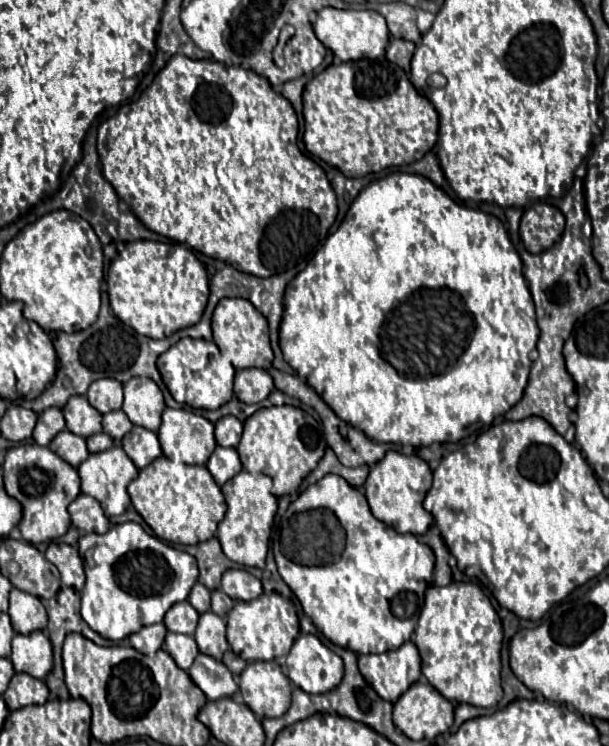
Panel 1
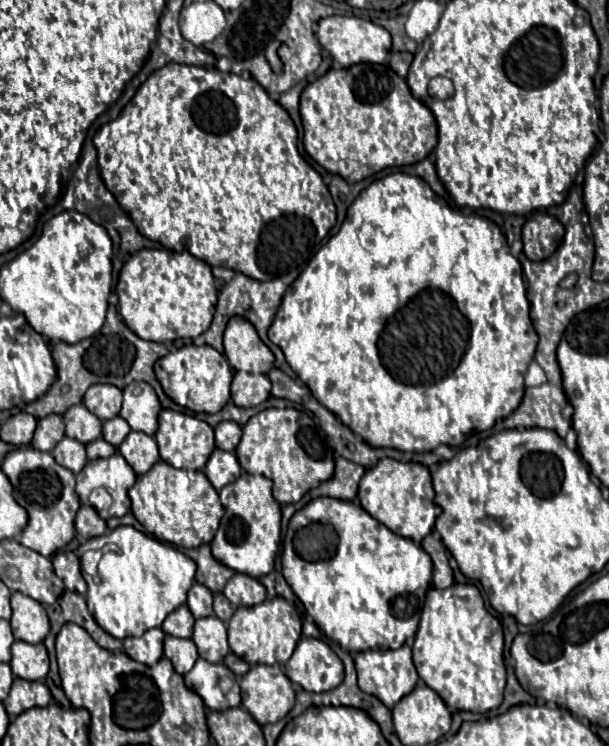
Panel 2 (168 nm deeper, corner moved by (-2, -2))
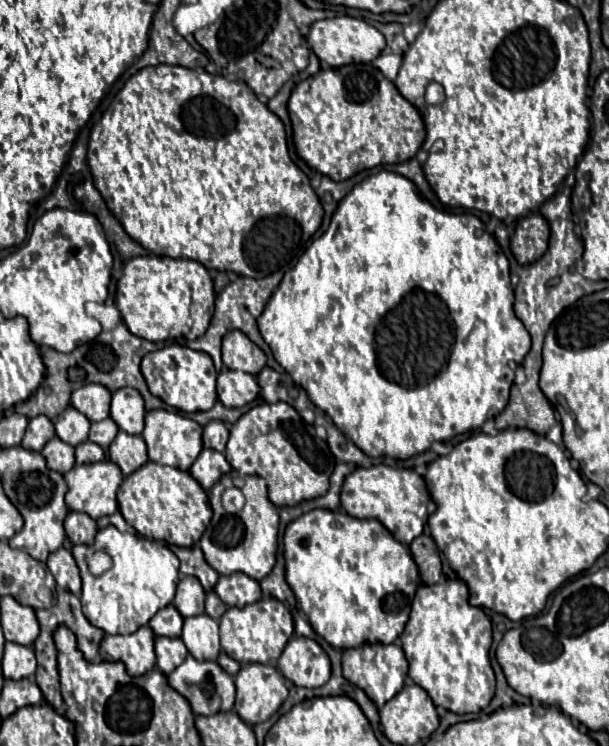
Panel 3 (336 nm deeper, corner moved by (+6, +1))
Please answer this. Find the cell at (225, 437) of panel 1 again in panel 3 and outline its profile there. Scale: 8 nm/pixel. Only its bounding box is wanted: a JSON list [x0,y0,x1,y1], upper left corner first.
[204,420,228,452]

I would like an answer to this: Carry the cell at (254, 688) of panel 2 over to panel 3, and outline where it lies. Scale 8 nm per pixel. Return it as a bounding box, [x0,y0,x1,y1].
[234,664,288,724]

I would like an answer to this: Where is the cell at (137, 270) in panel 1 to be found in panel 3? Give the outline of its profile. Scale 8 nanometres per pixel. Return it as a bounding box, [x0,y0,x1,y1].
[116,256,214,342]

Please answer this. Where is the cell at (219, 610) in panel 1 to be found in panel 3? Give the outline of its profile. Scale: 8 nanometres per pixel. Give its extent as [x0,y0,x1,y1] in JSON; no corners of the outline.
[206,592,226,622]

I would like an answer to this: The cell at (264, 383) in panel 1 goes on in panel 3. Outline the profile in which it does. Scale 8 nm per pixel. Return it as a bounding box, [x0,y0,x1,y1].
[218,370,260,408]

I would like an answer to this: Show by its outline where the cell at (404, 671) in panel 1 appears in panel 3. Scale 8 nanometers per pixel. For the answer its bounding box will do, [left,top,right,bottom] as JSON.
[342,644,408,708]

